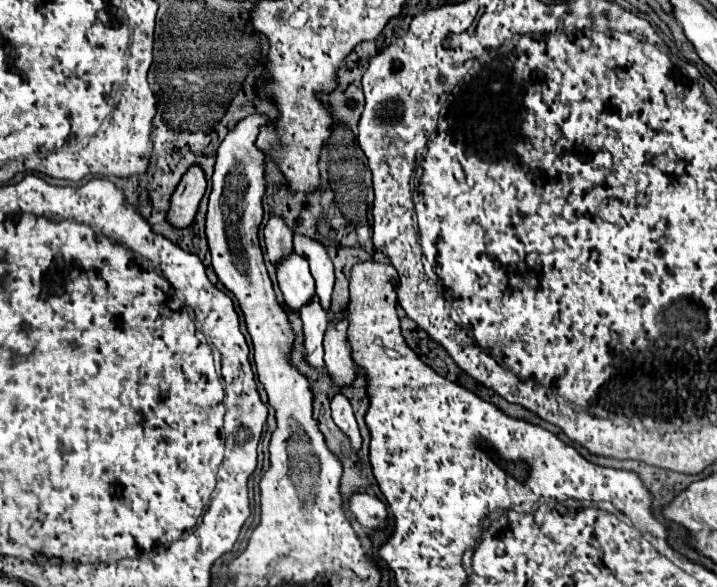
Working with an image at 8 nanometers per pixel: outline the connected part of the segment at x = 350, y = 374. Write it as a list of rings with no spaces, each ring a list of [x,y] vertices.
[[[342,320],[336,326],[328,326],[326,336],[324,336],[324,362],[326,362],[326,372],[334,384],[340,388],[352,386],[356,380],[356,364],[350,358],[350,346],[346,340],[346,328],[348,322]]]

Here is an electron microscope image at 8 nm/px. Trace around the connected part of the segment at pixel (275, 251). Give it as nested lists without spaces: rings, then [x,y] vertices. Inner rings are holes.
[[[270,218],[270,222],[264,228],[264,238],[266,238],[268,260],[274,266],[280,264],[282,258],[292,254],[292,232],[282,218]]]

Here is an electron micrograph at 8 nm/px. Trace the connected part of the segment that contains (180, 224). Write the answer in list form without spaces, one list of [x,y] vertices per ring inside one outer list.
[[[200,166],[188,168],[188,172],[182,176],[180,184],[176,186],[174,194],[170,196],[170,208],[166,212],[166,220],[174,228],[188,228],[194,222],[198,204],[206,190],[206,178]]]

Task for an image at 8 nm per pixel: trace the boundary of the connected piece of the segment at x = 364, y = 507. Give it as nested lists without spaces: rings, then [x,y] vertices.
[[[352,494],[346,500],[348,512],[364,528],[382,528],[386,526],[386,506],[376,496],[370,494]]]

